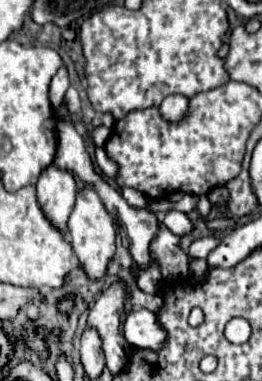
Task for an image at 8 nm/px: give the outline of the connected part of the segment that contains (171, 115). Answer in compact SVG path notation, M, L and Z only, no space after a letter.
M173 94L173 96L167 96L167 98L161 102L159 110L161 110L161 114L163 114L165 120L175 122L175 120L183 118L185 106L187 106L187 96L183 96L183 94Z

